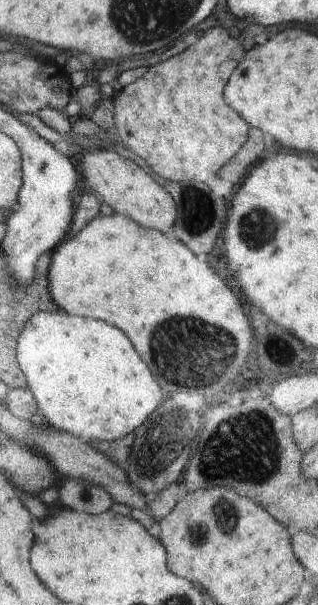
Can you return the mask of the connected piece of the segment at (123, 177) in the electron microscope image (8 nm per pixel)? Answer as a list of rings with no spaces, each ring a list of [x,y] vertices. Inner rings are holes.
[[[103,148],[86,150],[81,162],[81,174],[90,188],[115,212],[129,215],[141,226],[161,230],[167,236],[171,230],[174,230],[178,206],[173,195],[165,190],[161,184],[157,184],[133,160],[117,154],[111,148]]]

